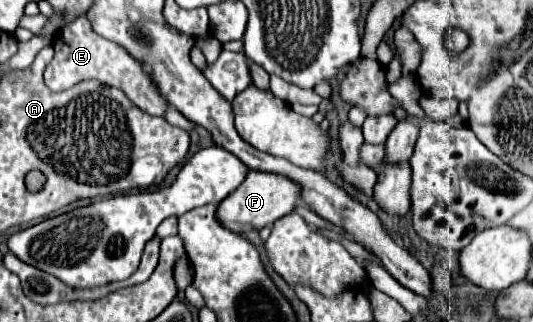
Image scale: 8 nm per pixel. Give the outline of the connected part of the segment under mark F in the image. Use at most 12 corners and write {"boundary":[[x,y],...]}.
{"boundary":[[248,171],[218,205],[234,233],[262,229],[294,211],[302,187]]}

